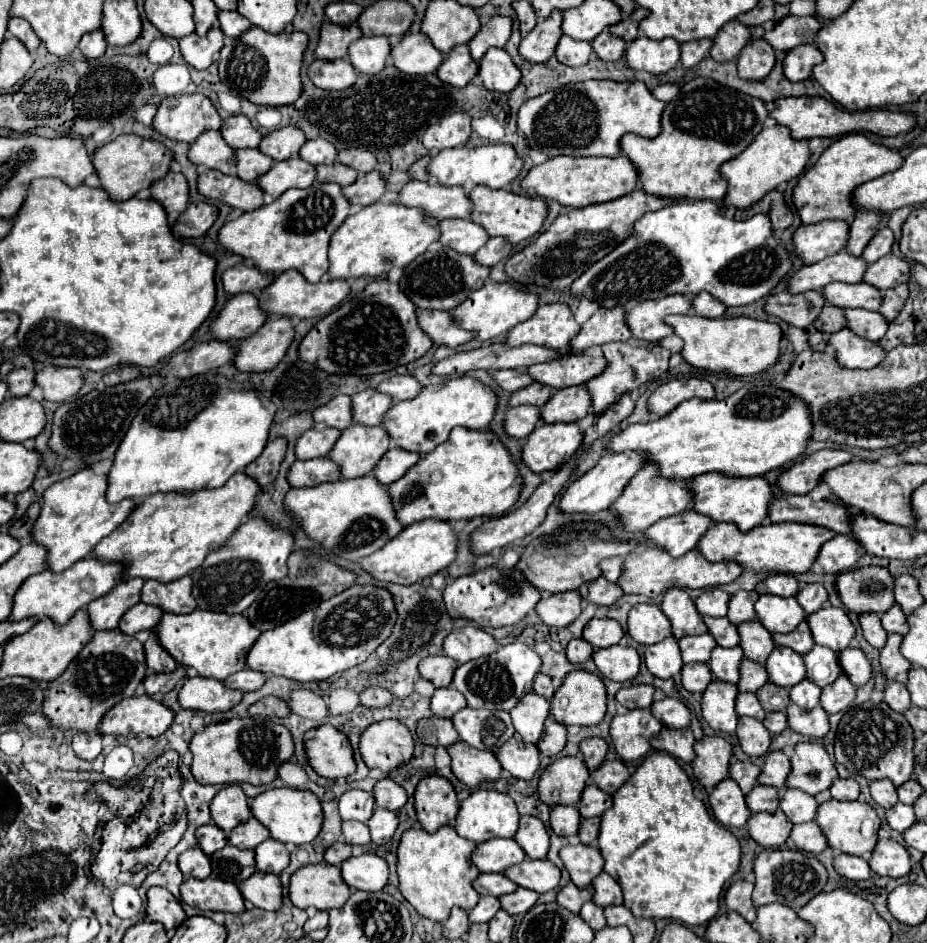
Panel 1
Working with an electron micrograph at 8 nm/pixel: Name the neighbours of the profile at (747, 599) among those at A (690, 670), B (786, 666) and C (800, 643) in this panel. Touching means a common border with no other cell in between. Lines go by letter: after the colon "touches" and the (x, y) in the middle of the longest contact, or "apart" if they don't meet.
A: apart
B: apart
C: apart

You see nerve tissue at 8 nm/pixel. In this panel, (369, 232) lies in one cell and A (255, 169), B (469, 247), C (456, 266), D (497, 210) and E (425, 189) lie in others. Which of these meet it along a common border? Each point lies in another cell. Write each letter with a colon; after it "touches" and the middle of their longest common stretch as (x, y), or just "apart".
A: apart
B: touches (438, 230)
C: touches (414, 258)
D: apart
E: touches (414, 207)

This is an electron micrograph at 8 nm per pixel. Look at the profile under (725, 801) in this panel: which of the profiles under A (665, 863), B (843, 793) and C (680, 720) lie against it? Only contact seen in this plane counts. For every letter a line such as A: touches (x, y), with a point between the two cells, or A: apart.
A: touches (719, 822)
B: apart
C: apart

